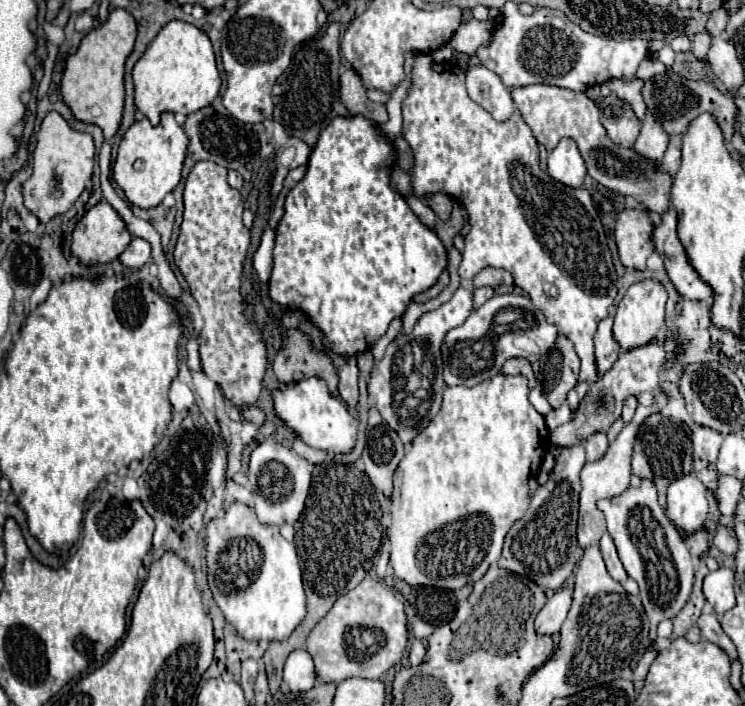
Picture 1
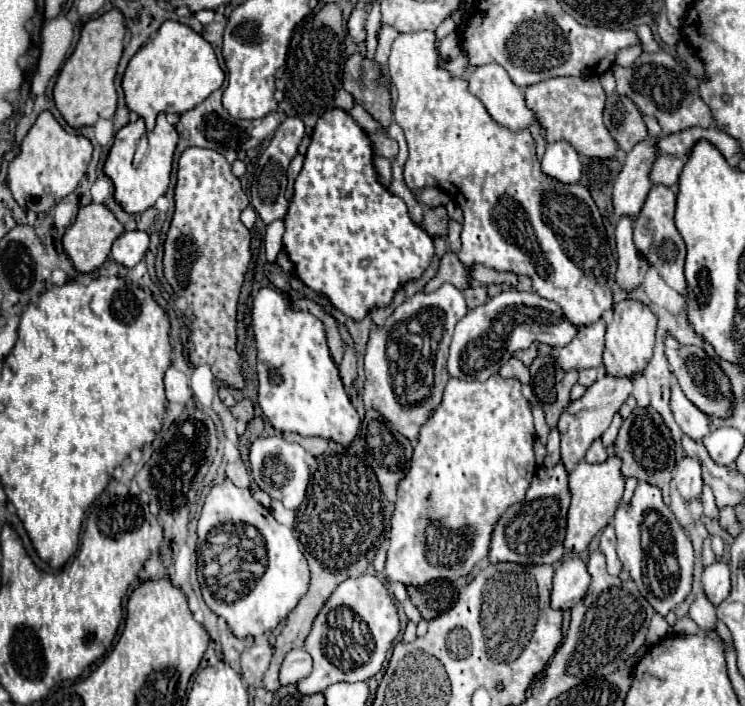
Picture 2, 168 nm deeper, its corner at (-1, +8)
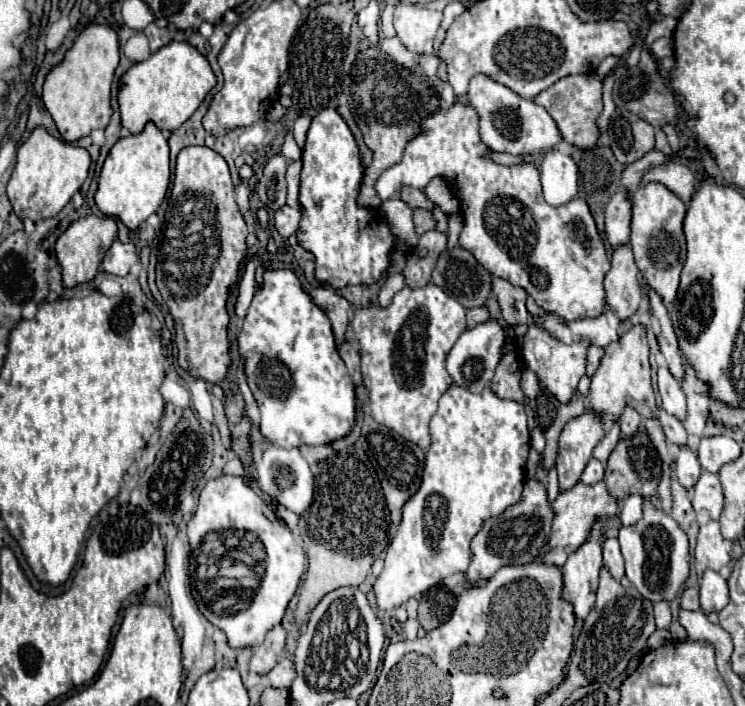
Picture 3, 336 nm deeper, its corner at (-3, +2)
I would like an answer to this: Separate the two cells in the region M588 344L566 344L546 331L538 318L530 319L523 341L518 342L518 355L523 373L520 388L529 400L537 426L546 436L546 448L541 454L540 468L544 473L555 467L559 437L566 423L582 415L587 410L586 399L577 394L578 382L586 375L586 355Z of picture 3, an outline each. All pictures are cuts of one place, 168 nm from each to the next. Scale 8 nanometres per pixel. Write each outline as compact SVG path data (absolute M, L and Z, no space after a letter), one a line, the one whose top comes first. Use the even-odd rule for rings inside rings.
M538 318L530 319L523 341L518 342L518 355L523 369L529 369L538 377L538 384L561 404L569 404L577 394L578 382L586 375L588 344L566 344L546 331Z
M523 369L520 388L529 400L537 426L546 436L546 448L541 454L540 468L544 473L555 467L559 437L566 423L582 415L587 410L583 395L574 394L569 404L561 404L554 396L545 392L538 384L538 377L529 369Z

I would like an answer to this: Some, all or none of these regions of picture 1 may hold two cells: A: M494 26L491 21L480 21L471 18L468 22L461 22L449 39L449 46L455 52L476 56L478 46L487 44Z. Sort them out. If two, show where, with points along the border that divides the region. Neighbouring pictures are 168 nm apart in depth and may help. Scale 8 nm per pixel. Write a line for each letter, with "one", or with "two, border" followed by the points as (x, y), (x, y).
A: one

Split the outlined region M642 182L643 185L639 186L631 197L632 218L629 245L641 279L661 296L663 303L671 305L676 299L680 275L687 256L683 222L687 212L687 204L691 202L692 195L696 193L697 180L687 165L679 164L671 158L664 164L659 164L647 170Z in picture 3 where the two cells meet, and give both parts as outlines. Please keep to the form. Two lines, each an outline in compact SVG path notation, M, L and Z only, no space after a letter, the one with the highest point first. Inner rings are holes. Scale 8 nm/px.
M673 158L654 166L645 172L642 180L643 184L659 182L664 184L668 190L674 192L676 196L688 204L692 200L692 195L696 193L697 180L685 164L679 164Z
M659 182L639 186L636 192L634 192L634 195L632 195L631 201L632 218L630 223L631 233L629 245L633 252L636 267L639 269L639 275L648 286L661 296L663 303L671 305L676 299L680 284L680 275L687 256L687 243L683 230L687 204L684 204L674 192L668 190L664 184L660 184Z

